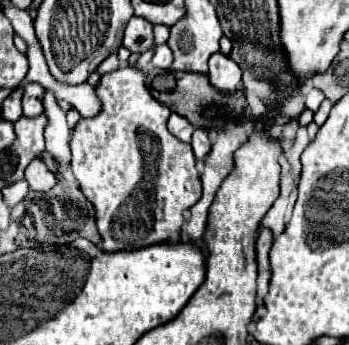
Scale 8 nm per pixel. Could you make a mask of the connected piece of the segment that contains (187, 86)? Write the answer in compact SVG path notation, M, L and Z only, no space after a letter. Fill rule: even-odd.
M175 73L177 89L173 93L157 93L155 97L165 101L171 111L187 117L193 127L201 127L201 107L209 103L221 103L221 91L217 91L207 75L201 73Z

